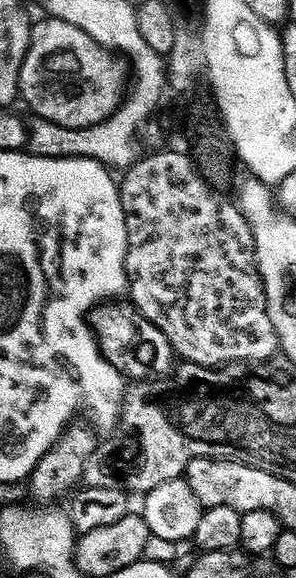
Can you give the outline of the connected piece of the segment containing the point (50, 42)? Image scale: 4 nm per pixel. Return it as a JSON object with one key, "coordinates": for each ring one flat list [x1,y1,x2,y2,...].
{"coordinates":[[50,17,44,18,44,23,36,22,31,29,31,44,23,58,23,64,19,70,19,95,24,99,29,106,35,110,34,114,41,119,48,119,57,125,65,125,69,129,77,129,78,127,92,127,101,121,105,121,111,114,119,107,123,101,125,88,123,86,127,83,127,75,129,76,129,67,126,62,116,52,108,51,103,44,97,42,95,38,87,33,85,29,81,29,77,25,73,25,64,19,52,19]]}

